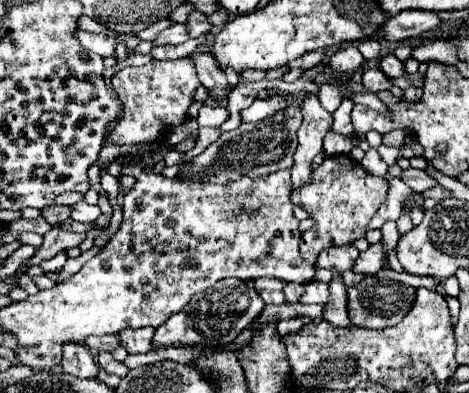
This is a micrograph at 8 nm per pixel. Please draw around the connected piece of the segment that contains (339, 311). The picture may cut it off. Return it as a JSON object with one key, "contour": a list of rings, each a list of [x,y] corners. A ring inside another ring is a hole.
{"contour":[[[332,273],[332,275],[334,275],[334,279],[330,283],[330,303],[326,303],[324,319],[340,329],[352,329],[354,323],[352,323],[350,311],[348,311],[348,295],[346,295],[346,287],[342,283],[342,275],[340,273]]]}

